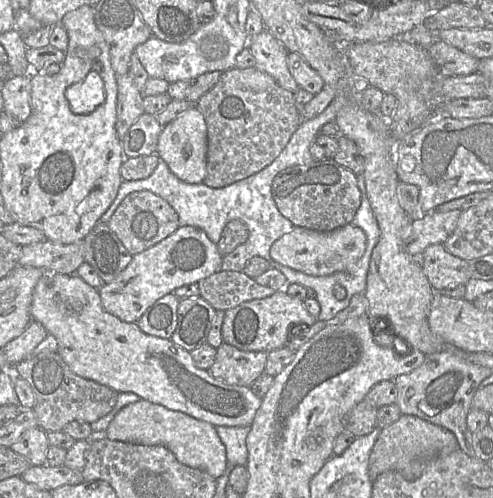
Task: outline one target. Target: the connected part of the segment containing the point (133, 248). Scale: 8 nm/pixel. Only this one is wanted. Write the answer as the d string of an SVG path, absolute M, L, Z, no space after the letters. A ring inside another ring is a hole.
M148 190L129 193L107 222L128 252L138 254L171 235L179 227L179 217L172 206Z

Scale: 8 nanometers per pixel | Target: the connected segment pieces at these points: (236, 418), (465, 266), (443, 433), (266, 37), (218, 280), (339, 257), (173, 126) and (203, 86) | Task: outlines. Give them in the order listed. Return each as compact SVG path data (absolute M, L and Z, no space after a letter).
M44 273L32 295L31 318L39 322L58 343L57 352L78 376L108 386L118 393L132 392L141 399L183 412L217 426L250 426L262 399L250 387L229 385L198 368L189 351L165 339L144 333L137 323L128 323L104 310L99 292L76 274Z
M443 244L428 246L419 263L435 292L465 286L472 278L469 261L449 253Z
M401 415L393 424L383 428L369 458L369 477L374 481L386 471L395 471L406 480L418 479L425 465L432 459L459 449L455 435L441 426L427 422L417 416Z
M267 29L256 36L250 50L257 69L272 76L280 87L293 94L299 89L288 69L288 50Z
M223 271L197 282L200 296L216 310L229 310L243 302L266 298L277 290L258 284L243 271Z
M348 223L331 231L318 231L301 226L278 238L270 248L276 262L312 276L331 275L353 267L362 257L367 245L365 232Z
M195 105L162 127L156 155L182 181L203 183L207 174L207 125L202 112Z
M213 71L191 80L170 83L166 93L172 100L185 100L197 103L205 93L210 91L217 84L222 73L221 71Z

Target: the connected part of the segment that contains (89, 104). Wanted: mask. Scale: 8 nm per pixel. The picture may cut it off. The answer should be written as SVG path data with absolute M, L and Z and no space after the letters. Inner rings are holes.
M93 70L79 82L67 87L65 97L75 114L90 114L105 99L104 84L99 74Z

